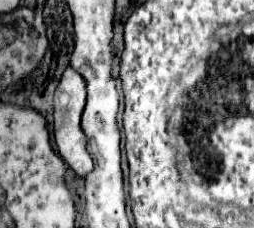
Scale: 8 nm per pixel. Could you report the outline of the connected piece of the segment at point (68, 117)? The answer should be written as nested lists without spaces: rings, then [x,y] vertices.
[[[67,66],[67,70],[63,72],[61,82],[59,82],[57,90],[55,90],[55,100],[53,100],[53,106],[55,106],[55,112],[53,112],[53,130],[55,130],[55,144],[57,144],[57,150],[59,150],[61,158],[79,176],[85,176],[87,172],[93,170],[93,160],[91,160],[91,156],[85,150],[87,140],[85,140],[85,134],[83,134],[83,130],[79,126],[81,114],[83,114],[83,108],[85,108],[85,102],[87,102],[87,86],[85,86],[85,80],[83,80],[81,74],[75,72],[75,68]]]

